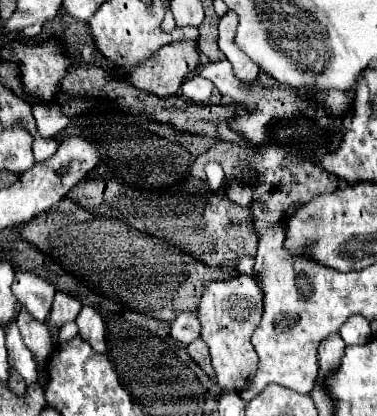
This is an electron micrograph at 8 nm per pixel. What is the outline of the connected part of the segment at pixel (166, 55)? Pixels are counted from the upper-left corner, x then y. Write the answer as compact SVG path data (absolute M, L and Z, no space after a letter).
M175 41L159 49L155 59L147 59L131 71L131 85L157 97L177 95L181 83L199 67L197 41Z

